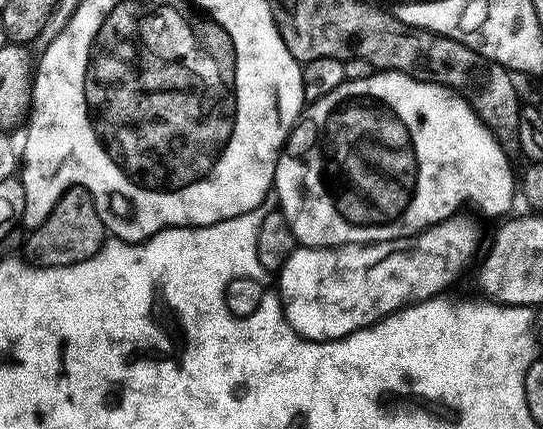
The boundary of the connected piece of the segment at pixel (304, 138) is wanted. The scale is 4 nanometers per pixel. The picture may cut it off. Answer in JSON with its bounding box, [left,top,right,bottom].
[273,71,515,248]

